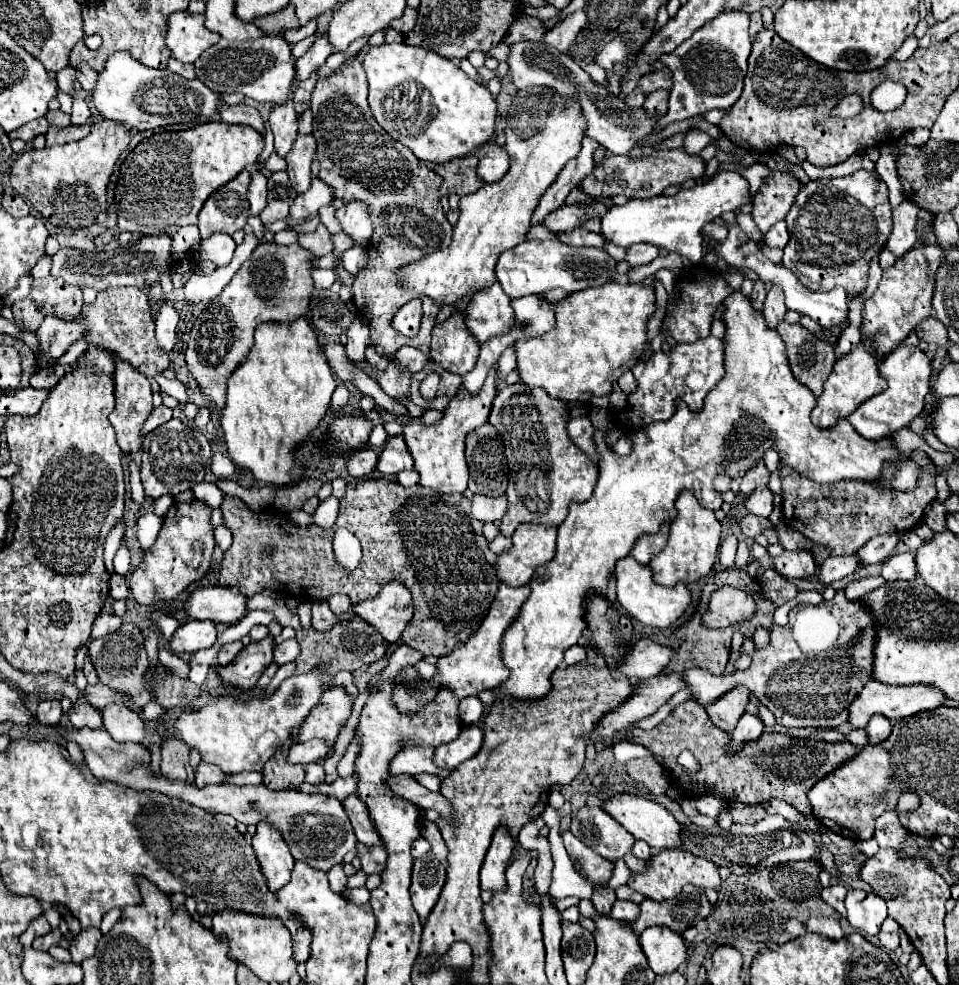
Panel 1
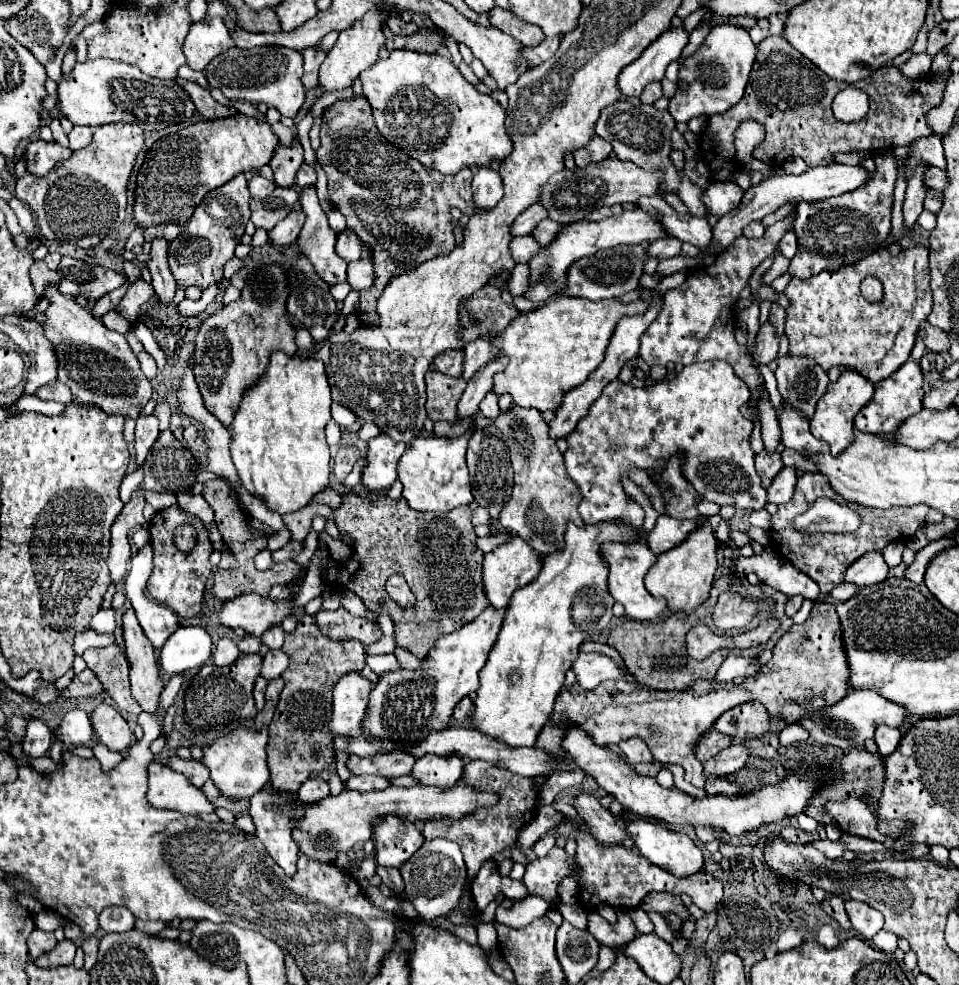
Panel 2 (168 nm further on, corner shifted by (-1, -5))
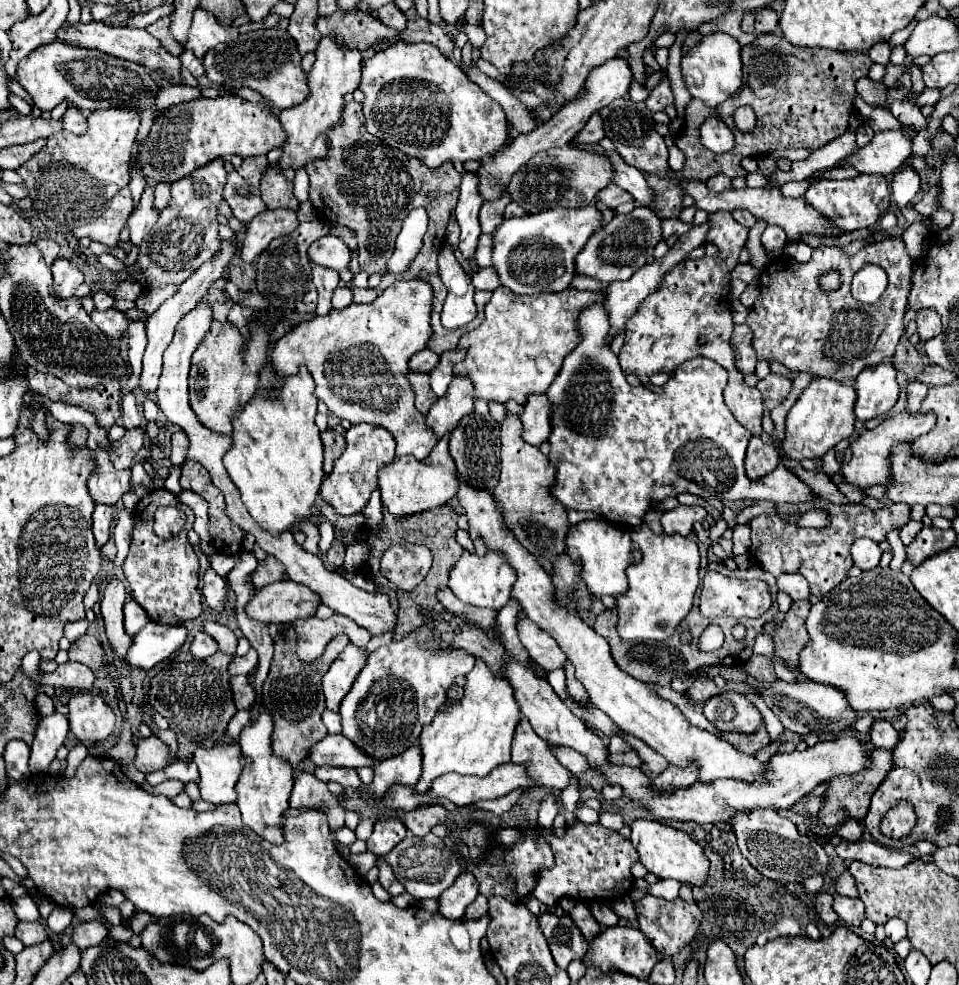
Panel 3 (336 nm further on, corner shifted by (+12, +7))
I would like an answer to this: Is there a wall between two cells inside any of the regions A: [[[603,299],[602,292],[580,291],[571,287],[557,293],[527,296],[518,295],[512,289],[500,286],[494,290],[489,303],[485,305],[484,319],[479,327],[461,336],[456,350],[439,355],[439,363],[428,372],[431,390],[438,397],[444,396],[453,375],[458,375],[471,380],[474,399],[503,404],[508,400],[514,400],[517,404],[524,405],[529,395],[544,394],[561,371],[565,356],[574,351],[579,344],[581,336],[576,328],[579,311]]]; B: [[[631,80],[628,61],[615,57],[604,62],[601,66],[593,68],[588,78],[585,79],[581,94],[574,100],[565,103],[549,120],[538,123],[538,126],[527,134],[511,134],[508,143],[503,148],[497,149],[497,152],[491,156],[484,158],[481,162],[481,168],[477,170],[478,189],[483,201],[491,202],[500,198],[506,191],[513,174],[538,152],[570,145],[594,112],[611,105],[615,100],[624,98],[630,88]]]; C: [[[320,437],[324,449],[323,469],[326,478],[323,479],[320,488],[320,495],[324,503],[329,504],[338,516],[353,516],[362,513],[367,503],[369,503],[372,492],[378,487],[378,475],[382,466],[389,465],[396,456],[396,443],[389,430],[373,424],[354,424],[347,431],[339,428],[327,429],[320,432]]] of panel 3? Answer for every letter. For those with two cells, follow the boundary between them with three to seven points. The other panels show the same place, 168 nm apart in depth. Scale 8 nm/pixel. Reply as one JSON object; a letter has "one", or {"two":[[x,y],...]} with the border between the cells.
{"A":{"two":[[456,349],[461,348],[465,355],[453,367],[452,375]]},"B":"one","C":{"two":[[343,431],[344,450],[333,463],[331,471],[326,475]]}}

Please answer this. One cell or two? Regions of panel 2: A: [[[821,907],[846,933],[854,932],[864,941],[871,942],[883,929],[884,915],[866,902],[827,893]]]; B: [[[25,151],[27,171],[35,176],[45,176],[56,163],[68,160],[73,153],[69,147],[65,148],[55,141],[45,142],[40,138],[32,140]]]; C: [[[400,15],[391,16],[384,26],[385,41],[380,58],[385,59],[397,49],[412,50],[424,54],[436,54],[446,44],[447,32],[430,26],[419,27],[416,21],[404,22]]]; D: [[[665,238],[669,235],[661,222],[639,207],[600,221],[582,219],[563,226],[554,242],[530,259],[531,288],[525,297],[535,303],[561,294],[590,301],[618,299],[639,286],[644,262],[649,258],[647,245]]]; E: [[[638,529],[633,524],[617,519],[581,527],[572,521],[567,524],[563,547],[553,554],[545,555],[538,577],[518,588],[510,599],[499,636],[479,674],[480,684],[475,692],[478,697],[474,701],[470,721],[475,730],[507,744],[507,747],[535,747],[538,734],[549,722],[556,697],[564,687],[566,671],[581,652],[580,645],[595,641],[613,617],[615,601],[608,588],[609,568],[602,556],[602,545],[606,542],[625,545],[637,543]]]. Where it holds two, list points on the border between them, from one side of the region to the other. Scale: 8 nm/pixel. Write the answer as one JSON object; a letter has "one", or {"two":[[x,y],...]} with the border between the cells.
{"A":{"two":[[846,898],[844,900],[844,909],[852,931]]},"B":"one","C":{"two":[[385,26],[394,34],[403,36],[413,33],[419,27]]},"D":{"two":[[646,245],[619,244],[577,259],[565,271],[564,285],[560,289],[562,293]]},"E":"one"}

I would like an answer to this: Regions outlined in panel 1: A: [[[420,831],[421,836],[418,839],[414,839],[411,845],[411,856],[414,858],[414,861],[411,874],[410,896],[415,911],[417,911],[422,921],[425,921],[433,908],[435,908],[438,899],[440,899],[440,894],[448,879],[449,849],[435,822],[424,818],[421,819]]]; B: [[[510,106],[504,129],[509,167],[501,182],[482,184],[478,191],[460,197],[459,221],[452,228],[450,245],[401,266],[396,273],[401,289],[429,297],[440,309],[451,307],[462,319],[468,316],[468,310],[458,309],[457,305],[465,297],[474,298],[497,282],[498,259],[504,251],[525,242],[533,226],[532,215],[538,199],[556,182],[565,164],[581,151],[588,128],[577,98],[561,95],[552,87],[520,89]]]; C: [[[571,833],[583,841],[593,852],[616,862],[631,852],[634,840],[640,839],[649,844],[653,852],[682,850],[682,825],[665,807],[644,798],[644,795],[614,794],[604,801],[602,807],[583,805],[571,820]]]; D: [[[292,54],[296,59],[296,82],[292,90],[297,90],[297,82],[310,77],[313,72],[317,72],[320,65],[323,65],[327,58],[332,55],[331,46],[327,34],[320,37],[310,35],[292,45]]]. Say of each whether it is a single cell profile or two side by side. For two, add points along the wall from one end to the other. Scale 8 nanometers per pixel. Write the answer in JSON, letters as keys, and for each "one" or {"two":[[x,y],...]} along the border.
{"A":{"two":[[421,836],[429,843],[429,849],[424,854],[414,858]]},"B":"one","C":{"two":[[601,808],[610,814],[634,839]]},"D":{"two":[[318,37],[306,53],[296,60]]}}

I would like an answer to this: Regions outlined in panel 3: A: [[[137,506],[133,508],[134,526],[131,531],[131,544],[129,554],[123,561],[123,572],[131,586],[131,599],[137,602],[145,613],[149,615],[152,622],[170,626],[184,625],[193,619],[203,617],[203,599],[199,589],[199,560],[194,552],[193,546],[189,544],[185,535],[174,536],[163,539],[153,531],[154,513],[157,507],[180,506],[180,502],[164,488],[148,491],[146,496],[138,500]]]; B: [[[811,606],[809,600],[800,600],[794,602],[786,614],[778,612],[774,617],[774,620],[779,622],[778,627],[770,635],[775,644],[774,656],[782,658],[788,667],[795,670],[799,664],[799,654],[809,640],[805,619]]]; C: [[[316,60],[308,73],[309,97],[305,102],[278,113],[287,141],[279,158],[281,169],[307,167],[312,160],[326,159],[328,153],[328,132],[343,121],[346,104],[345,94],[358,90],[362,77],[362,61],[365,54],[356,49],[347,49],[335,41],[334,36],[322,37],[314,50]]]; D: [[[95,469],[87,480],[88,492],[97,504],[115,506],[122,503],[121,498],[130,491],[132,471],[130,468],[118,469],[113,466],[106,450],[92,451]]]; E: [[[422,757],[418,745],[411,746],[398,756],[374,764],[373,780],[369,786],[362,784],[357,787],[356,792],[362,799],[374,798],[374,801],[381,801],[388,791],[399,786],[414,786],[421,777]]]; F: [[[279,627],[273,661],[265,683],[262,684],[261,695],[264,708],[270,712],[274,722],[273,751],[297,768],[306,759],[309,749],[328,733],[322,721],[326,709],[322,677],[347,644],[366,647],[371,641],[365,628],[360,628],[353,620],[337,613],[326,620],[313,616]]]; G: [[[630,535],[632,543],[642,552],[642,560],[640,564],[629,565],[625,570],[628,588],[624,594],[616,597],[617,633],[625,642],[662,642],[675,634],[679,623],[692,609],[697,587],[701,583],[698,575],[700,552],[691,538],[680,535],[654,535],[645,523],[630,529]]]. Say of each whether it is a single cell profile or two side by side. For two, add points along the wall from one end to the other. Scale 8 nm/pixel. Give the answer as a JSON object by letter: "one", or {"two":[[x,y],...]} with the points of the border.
{"A":"one","B":"one","C":"one","D":"one","E":"one","F":{"two":[[292,624],[296,655],[307,663],[314,662],[337,634],[344,633],[350,642]]},"G":"one"}

